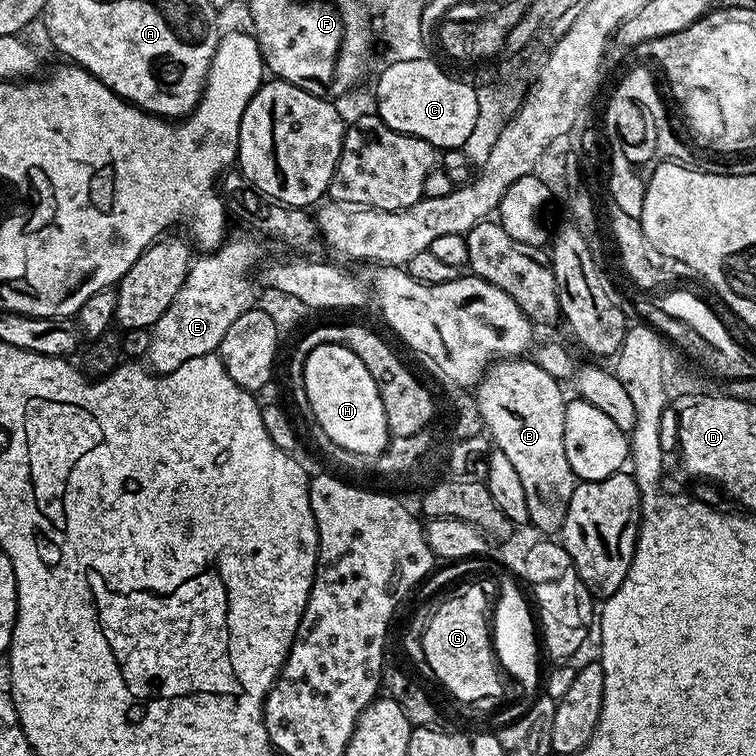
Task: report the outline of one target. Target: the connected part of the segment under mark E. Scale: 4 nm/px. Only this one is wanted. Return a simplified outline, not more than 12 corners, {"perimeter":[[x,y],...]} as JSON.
{"perimeter":[[244,236],[193,259],[152,325],[151,371],[216,352],[257,303]]}

